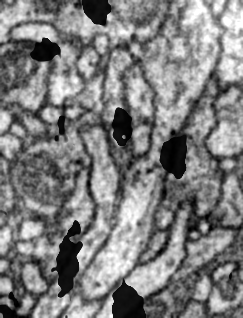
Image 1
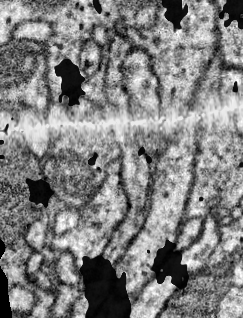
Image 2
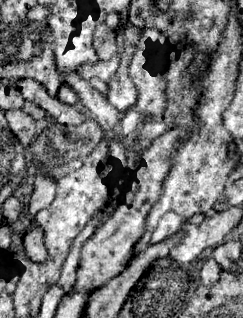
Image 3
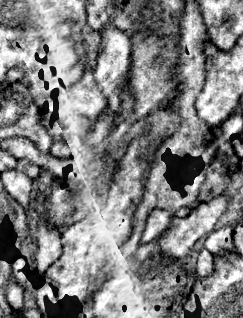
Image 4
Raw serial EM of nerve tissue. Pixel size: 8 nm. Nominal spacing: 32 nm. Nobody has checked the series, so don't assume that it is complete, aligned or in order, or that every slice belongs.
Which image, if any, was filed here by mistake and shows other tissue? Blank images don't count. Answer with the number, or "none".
none

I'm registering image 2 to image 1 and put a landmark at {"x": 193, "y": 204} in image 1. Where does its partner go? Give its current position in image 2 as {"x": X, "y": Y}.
{"x": 225, "y": 188}

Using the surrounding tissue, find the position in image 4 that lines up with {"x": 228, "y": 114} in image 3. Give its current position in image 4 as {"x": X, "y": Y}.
{"x": 200, "y": 103}

